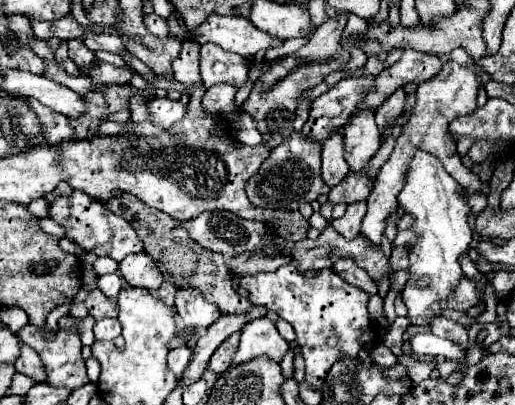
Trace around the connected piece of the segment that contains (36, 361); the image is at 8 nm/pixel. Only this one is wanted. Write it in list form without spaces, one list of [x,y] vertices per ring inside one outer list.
[[[22,344],[22,352],[20,358],[16,360],[16,372],[30,376],[34,382],[46,382],[46,372],[44,372],[44,364],[38,356],[36,350],[32,350],[30,346]]]

